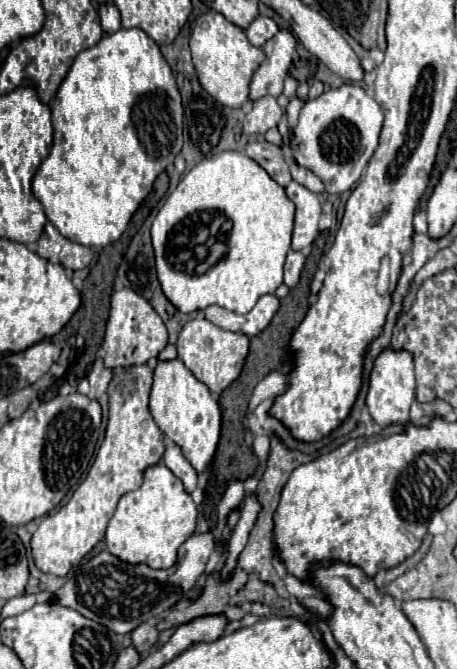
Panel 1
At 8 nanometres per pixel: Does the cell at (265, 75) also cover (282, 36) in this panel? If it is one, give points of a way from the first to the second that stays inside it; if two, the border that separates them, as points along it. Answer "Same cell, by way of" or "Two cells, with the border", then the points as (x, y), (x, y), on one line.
Same cell, by way of (267, 75)

